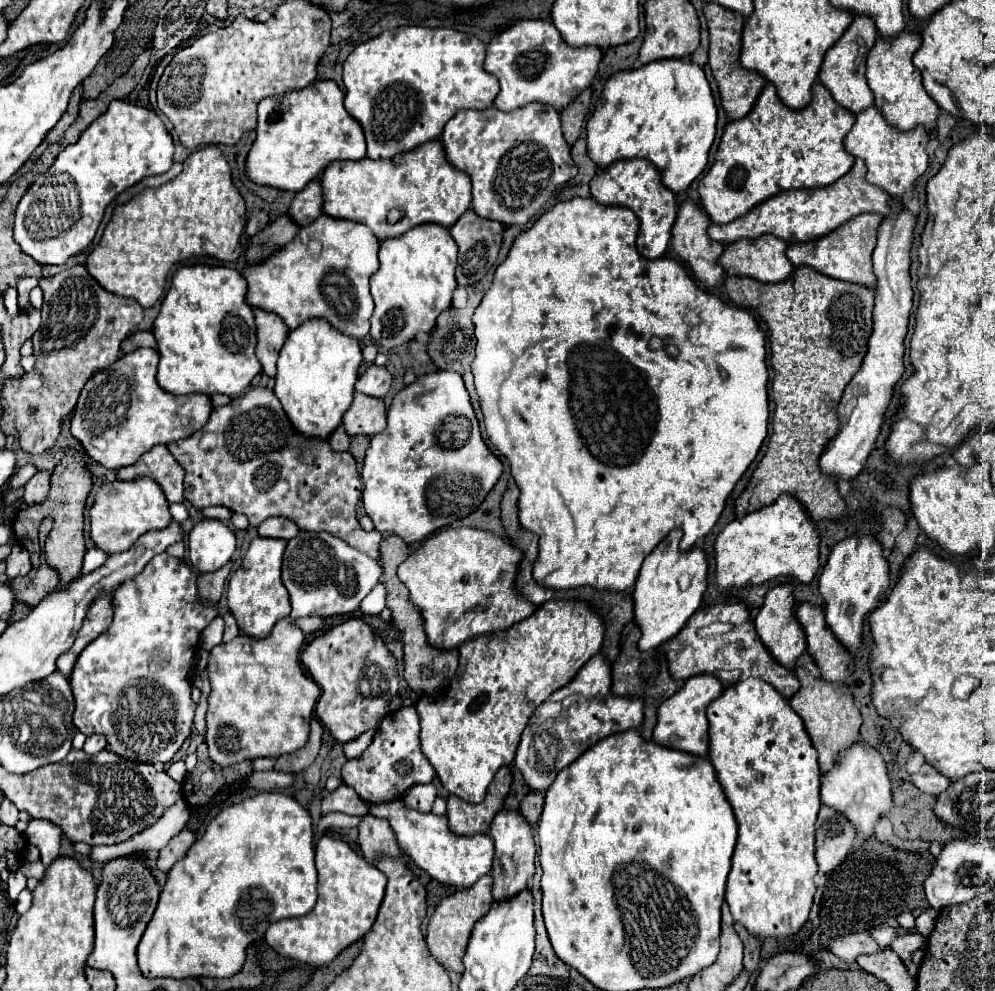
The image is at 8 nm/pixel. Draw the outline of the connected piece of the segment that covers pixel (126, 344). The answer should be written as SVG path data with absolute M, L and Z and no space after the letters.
M135 331L127 335L127 339L121 343L123 353L131 353L139 347L153 347L155 349L155 335L151 331Z

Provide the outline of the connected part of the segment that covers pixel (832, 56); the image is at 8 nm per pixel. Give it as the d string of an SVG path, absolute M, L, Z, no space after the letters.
M855 17L849 29L843 33L843 37L823 57L823 63L819 69L819 81L831 91L833 99L841 107L849 109L851 113L861 113L873 103L873 93L865 79L865 59L869 51L873 49L875 41L877 41L877 35L875 35L875 25L871 23L871 19Z

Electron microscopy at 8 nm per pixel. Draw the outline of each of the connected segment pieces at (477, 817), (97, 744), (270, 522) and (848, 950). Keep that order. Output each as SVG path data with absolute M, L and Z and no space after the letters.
M503 767L495 773L483 803L473 805L463 799L457 799L455 795L449 795L449 799L447 799L449 829L457 835L485 833L489 823L493 821L493 817L503 809L503 803L505 803L511 783L513 783L511 769Z
M95 733L95 735L89 735L89 737L87 737L83 751L89 753L89 755L93 755L93 753L97 753L97 751L103 751L105 747L107 747L107 741L103 739L103 735Z
M271 517L265 519L259 525L259 535L263 537L275 537L275 539L293 539L299 531L299 527L295 527L295 521L291 519L283 519L283 517Z
M861 931L861 933L851 933L851 935L845 935L841 939L833 939L829 943L829 949L831 953L835 953L841 961L847 961L847 963L853 963L857 961L859 955L873 955L873 953L879 953L879 951L885 951L887 947L879 945L869 931Z

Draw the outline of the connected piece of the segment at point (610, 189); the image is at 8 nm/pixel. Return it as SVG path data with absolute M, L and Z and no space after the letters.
M645 159L617 161L605 171L599 171L591 179L589 187L597 203L629 207L637 215L641 223L637 235L637 251L645 259L659 259L665 255L671 241L671 229L677 217L677 203L675 203L675 193L671 193L665 185L661 185L661 173L653 167L653 163Z

